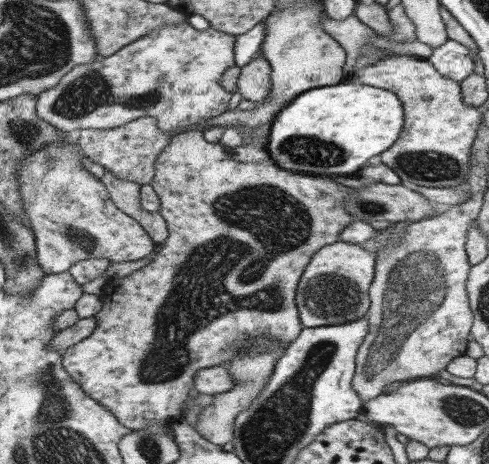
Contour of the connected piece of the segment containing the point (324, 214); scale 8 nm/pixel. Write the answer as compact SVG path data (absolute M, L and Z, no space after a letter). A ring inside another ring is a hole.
M183 129L173 134L170 141L162 147L162 151L154 159L154 175L150 187L158 196L158 212L163 217L167 227L167 239L160 244L161 249L152 257L149 264L124 275L122 279L111 278L106 281L102 293L98 294L101 308L94 315L96 327L87 338L66 348L61 354L61 366L75 381L80 389L96 400L104 408L108 408L116 416L118 423L132 429L146 429L150 423L171 424L180 418L180 409L184 401L188 401L190 389L194 389L192 377L198 369L227 365L228 361L238 353L238 349L248 349L252 339L266 339L274 343L290 343L300 333L298 310L294 305L296 285L308 265L312 254L320 247L339 242L338 233L353 222L352 214L342 206L342 199L350 195L350 187L338 184L330 177L314 176L302 173L292 173L274 164L273 161L244 163L230 158L229 150L217 143L208 143L201 139L200 133Z

